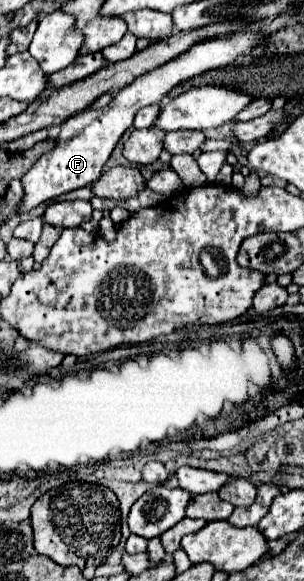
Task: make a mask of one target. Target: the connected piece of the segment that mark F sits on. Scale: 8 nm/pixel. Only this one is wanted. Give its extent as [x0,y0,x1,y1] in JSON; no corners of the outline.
[18,29,266,213]

